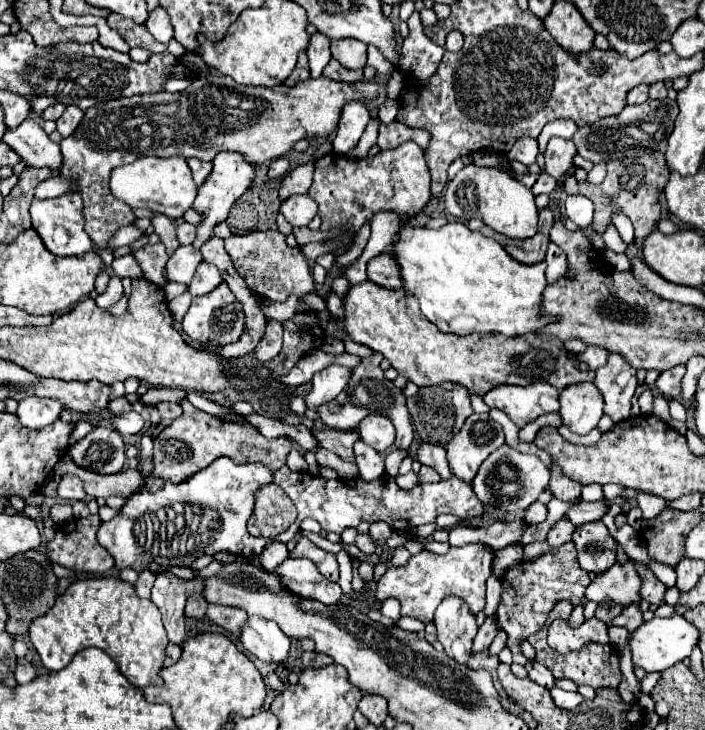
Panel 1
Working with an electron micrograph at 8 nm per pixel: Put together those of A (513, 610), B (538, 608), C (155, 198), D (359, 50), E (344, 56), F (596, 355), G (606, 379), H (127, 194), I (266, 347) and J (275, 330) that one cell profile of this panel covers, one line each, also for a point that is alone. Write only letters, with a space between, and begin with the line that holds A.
A B
C H
D E
F
G
I J

